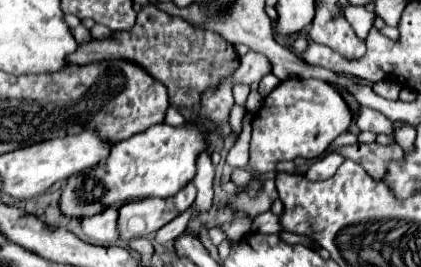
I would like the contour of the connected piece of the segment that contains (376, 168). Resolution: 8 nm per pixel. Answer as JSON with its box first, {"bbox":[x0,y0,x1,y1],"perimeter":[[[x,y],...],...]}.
{"bbox":[337,144,403,180],"perimeter":[[[351,144],[337,148],[337,152],[343,152],[349,160],[361,164],[375,180],[381,180],[389,172],[389,164],[403,160],[403,150],[397,144],[383,146],[383,144]]]}

